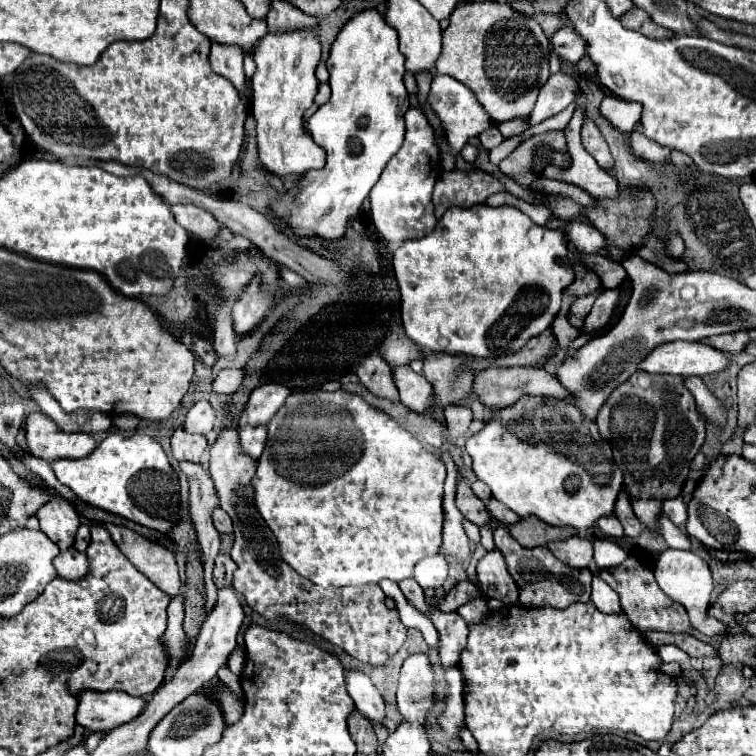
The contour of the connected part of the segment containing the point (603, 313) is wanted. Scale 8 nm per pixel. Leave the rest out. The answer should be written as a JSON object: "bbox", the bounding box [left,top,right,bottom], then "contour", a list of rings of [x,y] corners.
{"bbox":[583,289,619,333],"contour":[[[603,289],[597,295],[597,299],[595,299],[591,311],[589,311],[589,315],[585,317],[583,331],[587,333],[587,331],[593,331],[593,329],[599,329],[599,327],[607,325],[611,313],[615,309],[617,299],[619,299],[619,289]]]}

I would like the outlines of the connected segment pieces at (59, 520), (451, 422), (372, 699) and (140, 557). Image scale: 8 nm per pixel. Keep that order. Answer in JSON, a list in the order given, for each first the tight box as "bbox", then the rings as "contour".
[{"bbox":[37,491,81,549],"contour":[[[51,491],[53,499],[43,505],[37,511],[37,519],[41,525],[41,531],[61,549],[73,547],[75,533],[81,525],[81,515],[75,511],[75,507],[57,491]]]},{"bbox":[444,405,473,438],"contour":[[[460,405],[446,407],[444,417],[448,424],[448,434],[454,438],[464,434],[473,419],[471,408]]]},{"bbox":[345,669,385,723],"contour":[[[345,669],[345,683],[347,683],[347,693],[355,701],[355,707],[373,723],[383,723],[385,703],[377,687],[373,685],[369,673],[361,669]]]},{"bbox":[103,523,183,597],"contour":[[[103,523],[103,525],[105,529],[109,529],[113,541],[117,543],[117,547],[121,547],[125,557],[143,575],[147,575],[153,585],[157,585],[169,597],[179,597],[183,593],[175,557],[167,547],[141,537],[129,527],[113,525],[113,523]]]}]

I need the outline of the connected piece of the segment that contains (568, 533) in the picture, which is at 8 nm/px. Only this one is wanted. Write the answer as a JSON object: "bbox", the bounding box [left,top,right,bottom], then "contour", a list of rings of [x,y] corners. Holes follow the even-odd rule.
{"bbox":[509,515,579,547],"contour":[[[531,515],[527,519],[521,519],[517,525],[511,525],[509,533],[523,547],[539,547],[539,545],[547,545],[549,541],[573,537],[579,533],[579,529],[575,529],[575,527],[549,527],[547,523],[541,523],[541,519]],[[541,525],[543,525],[543,529],[541,529]]]}

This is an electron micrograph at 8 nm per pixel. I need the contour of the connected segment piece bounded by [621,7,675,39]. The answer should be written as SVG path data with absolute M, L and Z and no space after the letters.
M635 7L633 11L629 11L627 15L623 15L623 17L621 17L621 23L623 23L627 29L641 31L641 33L643 33L645 37L649 37L649 39L671 39L671 37L675 37L673 31L669 31L669 29L653 23L653 19L649 17L649 13L643 11L643 9L637 9L637 7Z

